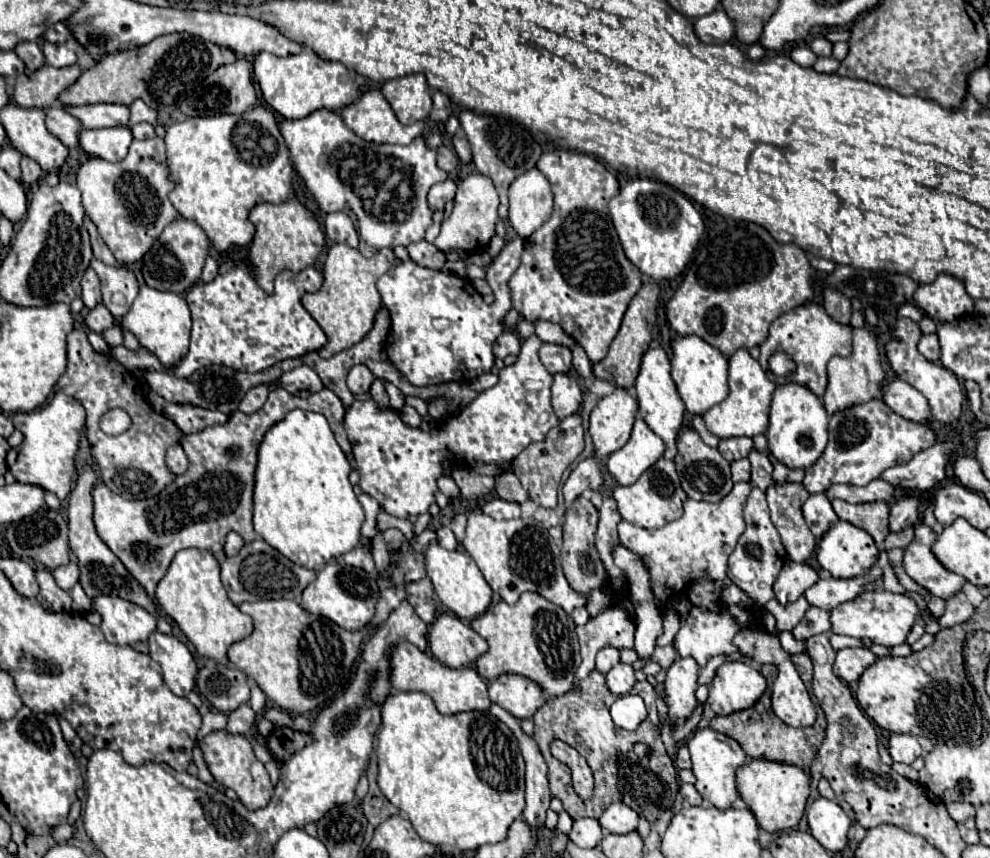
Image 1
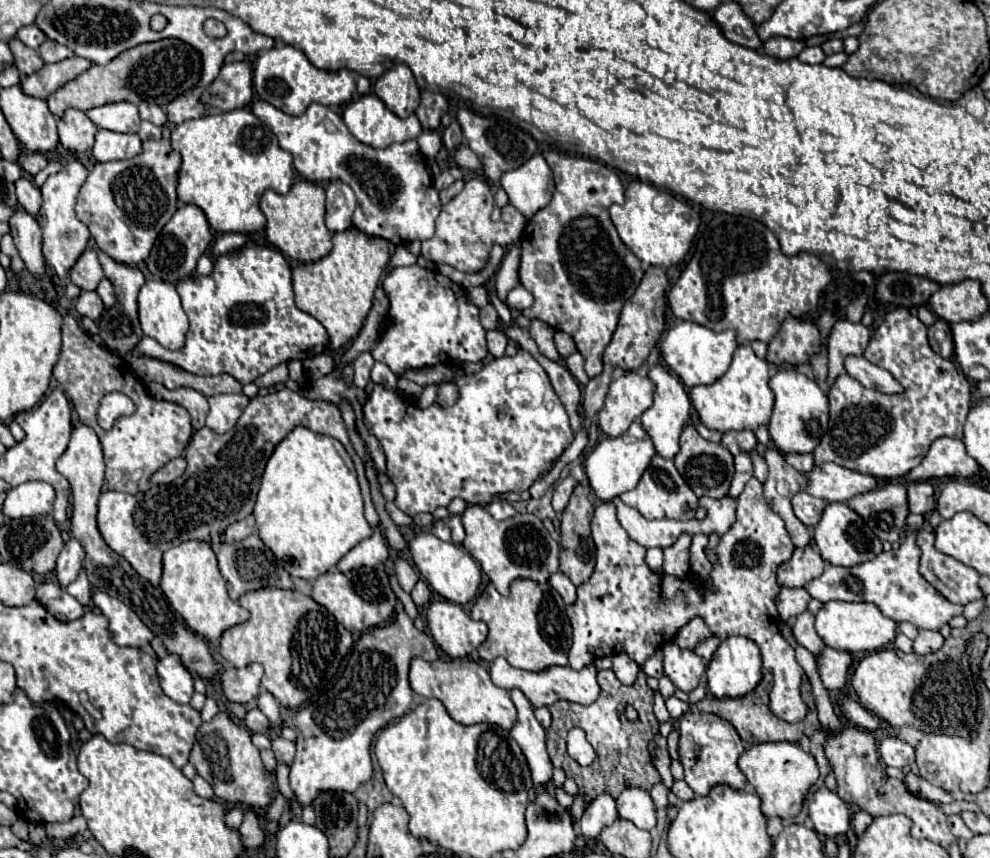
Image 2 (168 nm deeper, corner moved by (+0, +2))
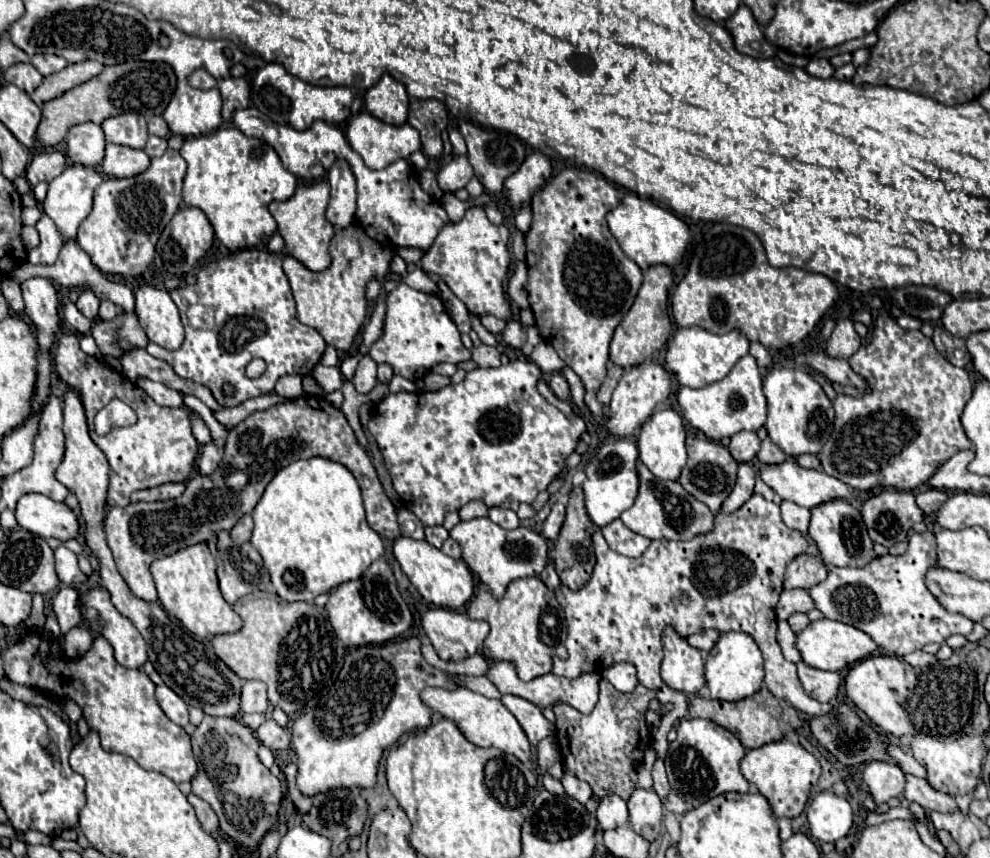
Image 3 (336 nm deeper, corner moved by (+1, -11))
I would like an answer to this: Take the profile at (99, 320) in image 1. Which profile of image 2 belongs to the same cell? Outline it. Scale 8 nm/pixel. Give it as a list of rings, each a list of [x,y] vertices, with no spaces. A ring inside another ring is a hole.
[[[82,291],[80,297],[76,299],[76,311],[96,321],[104,311],[104,303],[98,299],[96,291]]]

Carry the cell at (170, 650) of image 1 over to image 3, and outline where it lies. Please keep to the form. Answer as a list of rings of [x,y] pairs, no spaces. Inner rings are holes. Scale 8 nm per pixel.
[[[159,684],[157,686],[157,702],[163,708],[163,712],[179,726],[189,724],[189,706],[181,696],[177,696],[169,686]]]

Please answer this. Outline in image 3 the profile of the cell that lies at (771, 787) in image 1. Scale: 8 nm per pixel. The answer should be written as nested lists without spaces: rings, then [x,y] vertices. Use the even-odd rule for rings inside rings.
[[[785,738],[749,750],[741,760],[741,774],[749,784],[755,784],[757,790],[769,800],[775,818],[797,818],[803,812],[807,798],[821,776],[821,766],[817,758],[803,746],[797,746]]]

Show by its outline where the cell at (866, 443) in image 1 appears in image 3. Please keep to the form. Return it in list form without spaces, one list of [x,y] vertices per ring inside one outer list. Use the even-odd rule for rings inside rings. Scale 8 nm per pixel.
[[[879,316],[877,318],[877,324],[875,324],[875,330],[873,330],[873,338],[867,346],[859,348],[851,358],[849,358],[849,364],[855,372],[863,374],[869,384],[871,384],[871,392],[861,396],[861,398],[855,398],[855,396],[849,396],[849,394],[837,394],[837,398],[833,400],[833,408],[835,408],[835,424],[833,424],[833,432],[831,432],[831,438],[827,440],[827,444],[823,446],[823,450],[819,452],[819,460],[821,460],[821,466],[823,466],[823,472],[827,472],[829,476],[835,476],[839,478],[841,482],[845,482],[847,486],[851,486],[853,490],[875,490],[875,488],[895,488],[895,490],[915,490],[917,486],[925,484],[931,474],[947,460],[951,458],[955,452],[959,450],[969,450],[971,448],[971,442],[969,438],[965,436],[965,430],[959,422],[961,418],[961,412],[965,408],[965,404],[969,402],[969,396],[973,394],[973,384],[969,380],[969,374],[963,370],[963,368],[957,368],[953,364],[949,364],[933,346],[933,340],[923,336],[919,330],[905,330],[897,324],[895,318],[891,316]]]

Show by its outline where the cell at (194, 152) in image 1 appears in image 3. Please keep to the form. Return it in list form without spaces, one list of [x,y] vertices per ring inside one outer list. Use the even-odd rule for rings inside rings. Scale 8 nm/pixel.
[[[223,126],[211,134],[187,138],[179,154],[187,162],[187,176],[183,180],[183,204],[193,204],[195,208],[201,208],[213,224],[217,240],[231,252],[245,248],[263,248],[277,230],[277,224],[267,210],[269,202],[289,200],[297,188],[297,178],[283,168],[277,152],[267,142],[259,138],[249,138],[235,126]]]

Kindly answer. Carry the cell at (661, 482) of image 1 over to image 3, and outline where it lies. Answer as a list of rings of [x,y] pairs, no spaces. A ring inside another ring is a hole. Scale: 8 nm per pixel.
[[[641,462],[639,468],[639,494],[635,504],[621,514],[621,520],[633,532],[645,538],[667,538],[667,540],[691,540],[693,536],[709,534],[713,530],[713,514],[705,504],[695,500],[689,492],[683,490],[679,482],[661,480],[653,476]]]

